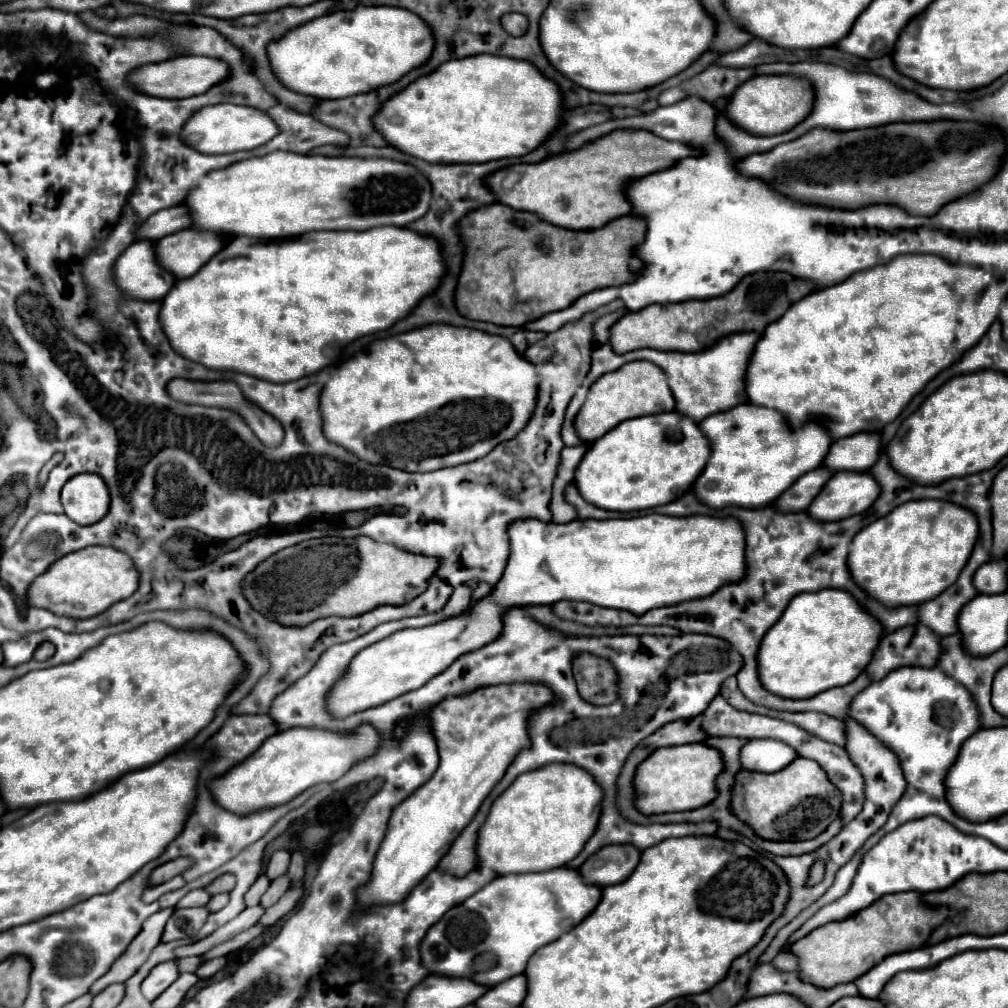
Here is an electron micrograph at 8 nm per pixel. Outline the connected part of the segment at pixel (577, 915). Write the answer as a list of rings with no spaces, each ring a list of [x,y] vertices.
[[[556,867],[542,873],[522,873],[522,875],[510,873],[496,877],[486,887],[468,897],[464,903],[452,907],[436,925],[432,925],[432,929],[426,933],[420,945],[424,967],[436,975],[472,979],[476,983],[492,987],[500,981],[524,973],[528,959],[540,947],[556,941],[560,935],[564,935],[566,931],[576,927],[584,917],[588,917],[588,913],[592,913],[594,907],[600,903],[600,897],[602,897],[602,887],[588,885],[582,879],[580,871],[570,867]]]

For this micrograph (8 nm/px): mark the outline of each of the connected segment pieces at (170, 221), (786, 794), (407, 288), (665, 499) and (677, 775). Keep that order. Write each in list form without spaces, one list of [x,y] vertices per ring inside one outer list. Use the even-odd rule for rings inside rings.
[[[178,205],[178,207],[170,207],[154,213],[142,227],[138,227],[138,237],[158,241],[160,237],[172,235],[188,227],[192,227],[190,209],[186,205]]]
[[[798,757],[796,761],[792,761],[786,769],[782,769],[778,773],[740,771],[736,775],[736,785],[734,785],[734,791],[732,791],[732,809],[734,809],[734,813],[742,821],[746,821],[756,831],[756,835],[760,835],[764,839],[772,839],[772,841],[814,839],[822,831],[816,831],[812,827],[824,827],[826,829],[830,825],[830,821],[834,817],[838,817],[838,803],[840,803],[840,791],[836,789],[834,783],[830,783],[826,771],[816,761],[804,759],[804,757]],[[804,799],[824,799],[824,801],[832,801],[834,799],[834,807],[818,809],[818,819],[804,823],[804,829],[794,829],[794,833],[780,833],[780,831],[776,831],[774,821],[780,815],[786,815],[790,809],[794,809]],[[806,827],[810,827],[810,829],[806,829]]]
[[[376,227],[368,231],[318,231],[306,233],[299,238],[283,239],[276,241],[260,241],[256,237],[236,237],[226,249],[220,251],[220,255],[214,255],[196,275],[188,279],[176,281],[174,289],[164,297],[162,311],[160,311],[160,323],[164,327],[164,333],[172,341],[172,347],[178,353],[184,353],[190,361],[204,363],[208,369],[220,369],[220,371],[240,371],[246,375],[254,375],[266,381],[296,381],[306,375],[314,375],[326,367],[330,367],[340,351],[352,343],[354,339],[362,335],[372,335],[378,331],[390,329],[396,321],[406,319],[416,305],[432,295],[438,287],[440,281],[446,273],[446,263],[442,257],[442,247],[436,237],[432,235],[420,235],[414,233],[412,229],[402,229],[402,227]]]
[[[678,411],[628,419],[620,423],[616,429],[612,429],[612,433],[600,437],[600,441],[592,443],[592,447],[586,451],[582,463],[576,469],[574,483],[580,489],[582,497],[600,509],[608,511],[652,509],[658,505],[666,505],[692,489],[692,483],[696,481],[698,473],[702,473],[710,457],[708,445],[710,441],[704,437],[698,423],[692,417],[686,417]]]
[[[686,743],[658,749],[636,773],[636,807],[642,813],[670,813],[698,809],[716,799],[716,777],[724,771],[722,753],[704,743]]]

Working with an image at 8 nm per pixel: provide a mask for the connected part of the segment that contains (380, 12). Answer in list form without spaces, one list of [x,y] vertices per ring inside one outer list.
[[[358,5],[352,11],[336,11],[318,17],[316,21],[308,21],[308,25],[300,25],[300,29],[292,29],[292,33],[284,35],[280,41],[268,45],[268,57],[274,73],[288,89],[318,99],[344,99],[400,81],[404,75],[422,67],[432,57],[434,45],[436,41],[430,25],[416,13],[410,13],[402,7]]]

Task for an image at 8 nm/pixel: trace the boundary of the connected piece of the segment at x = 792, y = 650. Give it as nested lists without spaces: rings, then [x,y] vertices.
[[[824,589],[816,593],[800,593],[790,601],[780,621],[776,621],[776,625],[766,633],[760,645],[760,681],[764,681],[768,691],[786,699],[808,699],[826,689],[848,685],[868,667],[880,639],[882,623],[870,615],[848,591]]]

